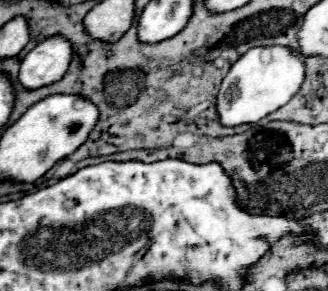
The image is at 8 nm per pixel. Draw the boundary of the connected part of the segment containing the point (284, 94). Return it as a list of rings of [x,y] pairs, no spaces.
[[[254,47],[244,53],[224,77],[216,97],[218,119],[224,127],[256,123],[268,113],[286,105],[290,97],[300,89],[302,81],[304,69],[300,55],[292,55],[286,47]]]

